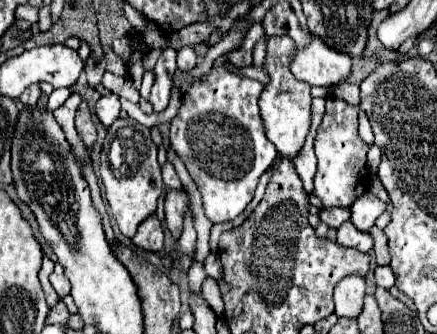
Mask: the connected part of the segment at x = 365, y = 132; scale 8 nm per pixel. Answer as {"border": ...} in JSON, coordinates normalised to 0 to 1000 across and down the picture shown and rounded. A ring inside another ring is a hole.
{"border":[[[822,329],[822,407],[826,407],[826,419],[831,419],[840,437],[854,437],[849,377],[844,377],[844,359],[840,359],[840,347],[835,347],[831,329]]]}

